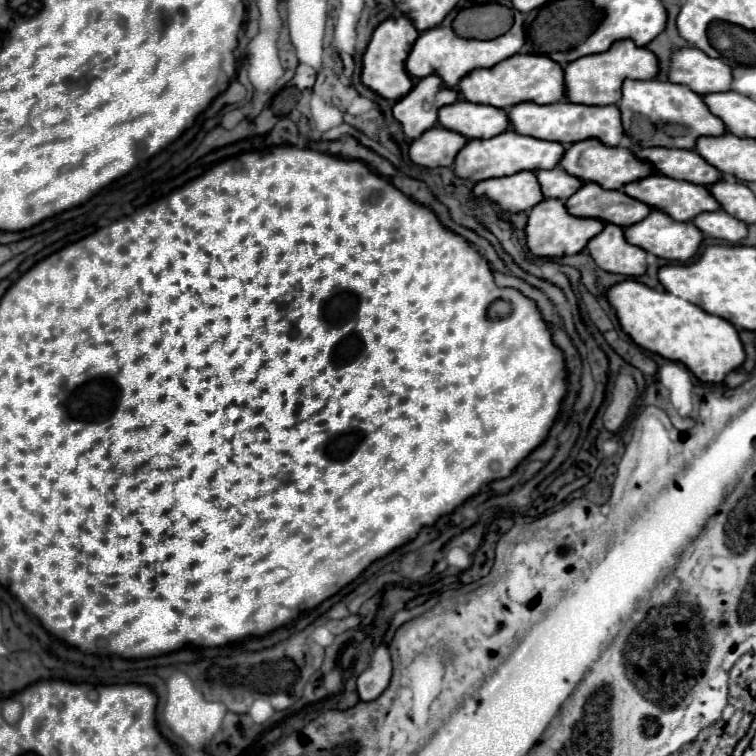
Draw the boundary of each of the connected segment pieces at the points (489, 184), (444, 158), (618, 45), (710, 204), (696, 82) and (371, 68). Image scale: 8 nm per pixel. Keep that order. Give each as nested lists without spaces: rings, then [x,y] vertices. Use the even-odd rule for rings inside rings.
[[[517,172],[477,182],[473,196],[499,204],[505,212],[525,212],[543,200],[535,172]]]
[[[433,126],[427,132],[423,132],[417,140],[413,140],[409,148],[409,158],[425,168],[451,166],[457,152],[465,146],[465,142],[465,136],[449,132],[441,126]]]
[[[617,40],[607,52],[589,54],[569,62],[565,68],[565,98],[573,104],[607,106],[621,100],[621,84],[625,78],[651,80],[657,74],[657,58],[647,48],[639,48],[633,40]]]
[[[649,174],[649,176],[641,178],[641,180],[625,184],[621,190],[627,196],[631,196],[631,198],[635,198],[635,200],[651,206],[651,208],[665,212],[667,216],[671,216],[677,222],[689,222],[701,212],[719,210],[719,204],[715,202],[715,198],[711,196],[707,186],[697,186],[697,184],[675,180],[675,178],[669,178],[669,176],[663,176],[663,174]]]
[[[679,48],[669,58],[669,80],[689,86],[697,94],[725,92],[731,86],[731,68],[699,48]]]
[[[405,16],[387,18],[385,22],[381,22],[375,28],[375,32],[369,40],[369,46],[363,54],[361,82],[369,90],[379,94],[381,98],[401,100],[401,96],[405,96],[405,92],[409,92],[409,88],[413,86],[413,80],[409,80],[409,76],[405,76],[405,68],[401,68],[401,64],[405,64],[405,56],[409,54],[409,48],[413,46],[413,40],[417,40],[417,36],[419,36],[419,32],[413,28],[411,20]]]

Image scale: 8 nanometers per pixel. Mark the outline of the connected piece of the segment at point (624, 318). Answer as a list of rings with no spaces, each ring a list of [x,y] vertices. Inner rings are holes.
[[[623,280],[607,290],[607,300],[615,308],[623,332],[627,332],[637,346],[685,364],[701,382],[723,382],[723,378],[745,360],[743,344],[733,324],[703,312],[683,298],[647,288],[637,280]]]

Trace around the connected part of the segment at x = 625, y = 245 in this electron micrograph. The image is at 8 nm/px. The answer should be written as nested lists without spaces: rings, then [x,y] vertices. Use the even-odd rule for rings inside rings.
[[[605,224],[603,232],[589,240],[587,250],[595,264],[605,272],[637,278],[647,270],[647,252],[631,246],[623,236],[623,228],[617,228],[615,224]]]

